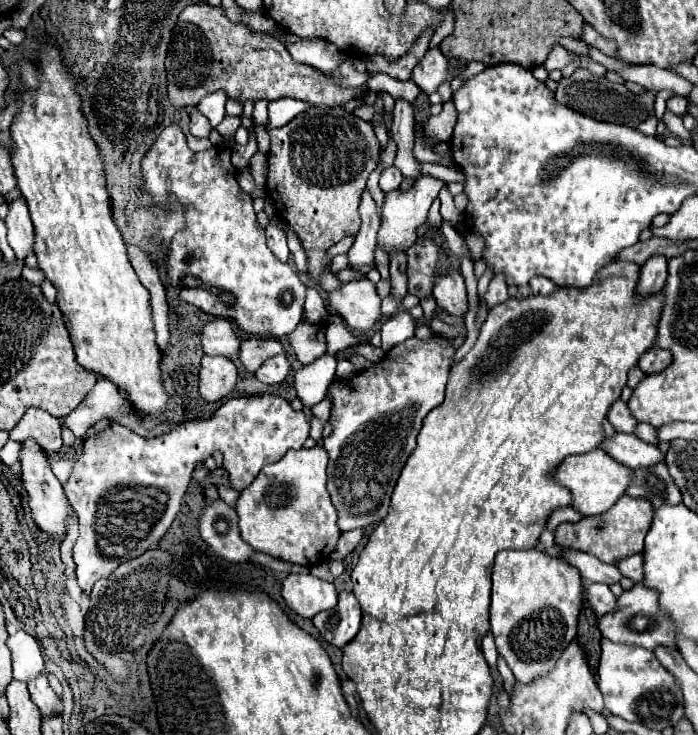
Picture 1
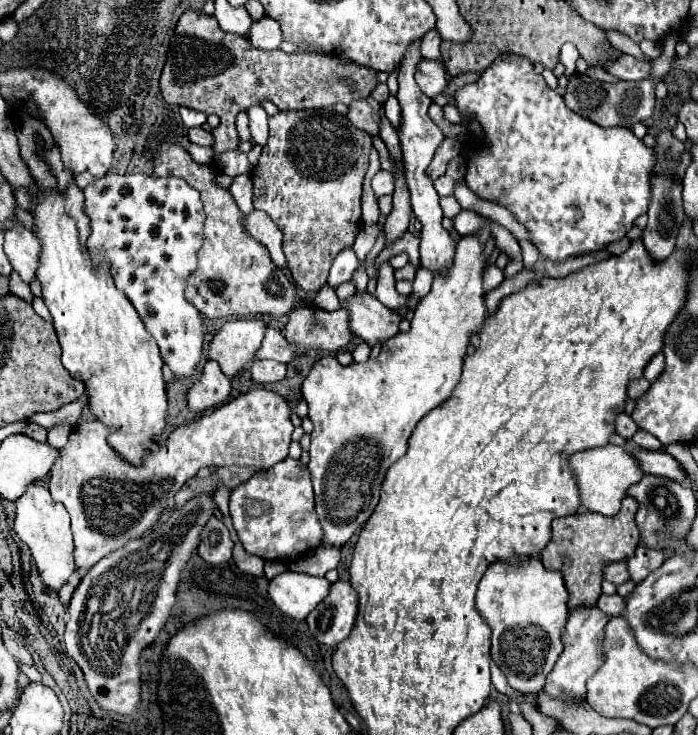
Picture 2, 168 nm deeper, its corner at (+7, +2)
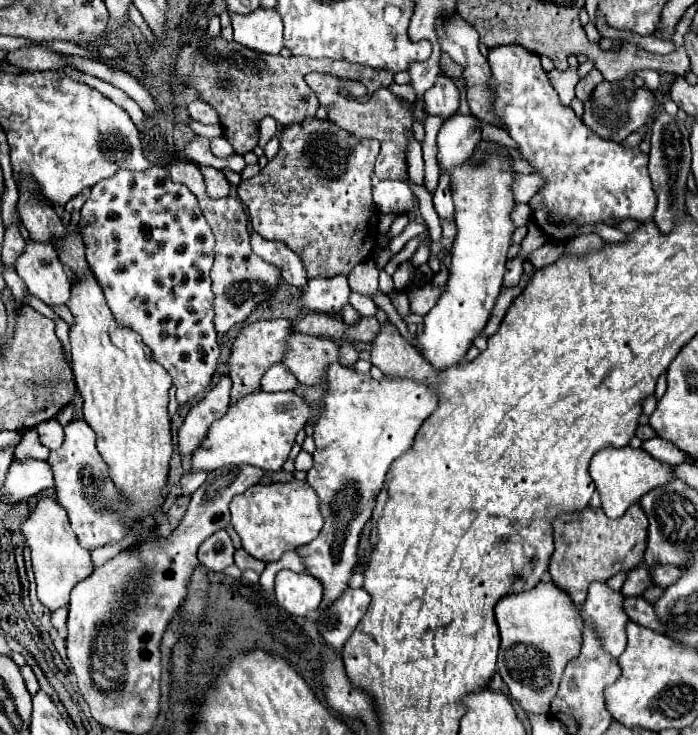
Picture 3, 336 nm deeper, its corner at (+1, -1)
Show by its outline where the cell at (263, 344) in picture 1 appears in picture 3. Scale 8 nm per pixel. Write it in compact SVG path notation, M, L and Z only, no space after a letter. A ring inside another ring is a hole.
M291 333L287 343L289 351L283 363L301 385L317 385L325 381L327 367L341 361L339 345L331 339Z

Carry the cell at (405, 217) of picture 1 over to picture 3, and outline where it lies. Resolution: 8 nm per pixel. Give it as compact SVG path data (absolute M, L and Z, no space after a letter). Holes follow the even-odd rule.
M453 115L447 119L437 135L439 163L443 169L453 169L471 157L481 141L481 121L471 115Z

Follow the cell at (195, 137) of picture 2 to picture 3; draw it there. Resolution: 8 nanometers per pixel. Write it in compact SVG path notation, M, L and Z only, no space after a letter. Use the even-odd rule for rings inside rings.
M217 137L217 139L211 139L211 153L213 153L215 157L225 159L225 157L233 155L235 151L233 151L231 143L229 143L225 137Z

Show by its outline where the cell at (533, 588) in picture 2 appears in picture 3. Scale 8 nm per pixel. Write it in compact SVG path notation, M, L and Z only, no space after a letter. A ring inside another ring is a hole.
M539 583L531 591L503 597L495 607L501 633L497 671L509 687L509 695L525 713L547 715L559 689L565 665L579 655L583 621L569 595L553 583Z

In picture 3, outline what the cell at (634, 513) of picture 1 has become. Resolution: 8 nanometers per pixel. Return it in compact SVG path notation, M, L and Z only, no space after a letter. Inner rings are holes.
M637 503L631 505L619 519L607 519L601 507L585 507L579 513L559 513L553 521L553 539L555 553L549 565L551 579L579 607L583 605L587 589L593 581L607 581L615 573L633 569L643 561L647 517Z

